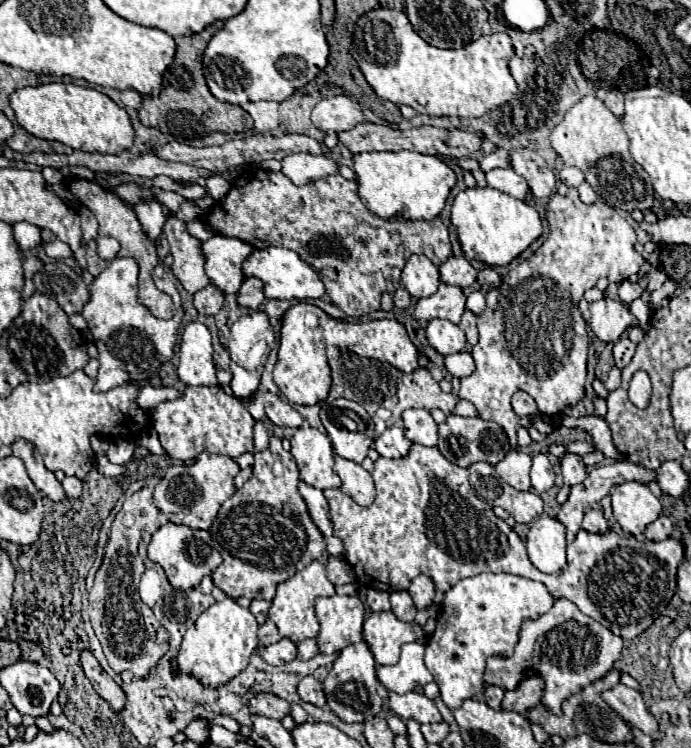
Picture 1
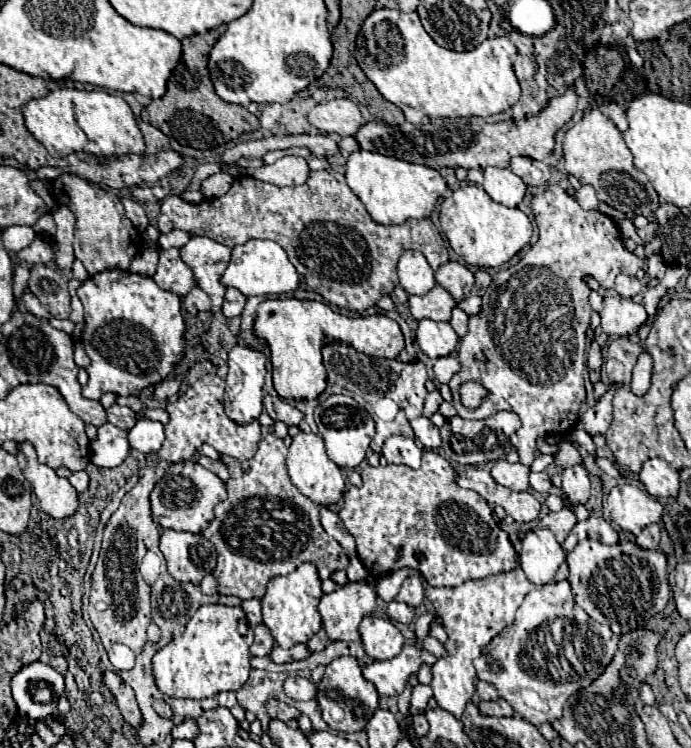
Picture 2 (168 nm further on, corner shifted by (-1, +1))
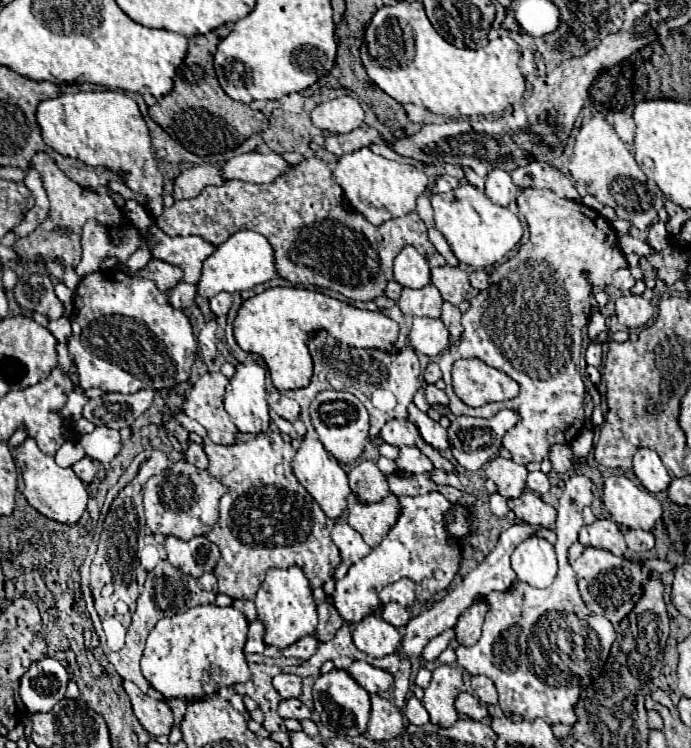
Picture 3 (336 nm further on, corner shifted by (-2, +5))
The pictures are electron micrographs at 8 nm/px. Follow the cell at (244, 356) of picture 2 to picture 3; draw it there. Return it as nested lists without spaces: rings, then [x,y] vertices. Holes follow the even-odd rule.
[[[258,362],[236,366],[236,376],[230,380],[230,386],[224,396],[224,408],[240,432],[258,434],[258,432],[266,432],[270,426],[265,381],[266,370]]]

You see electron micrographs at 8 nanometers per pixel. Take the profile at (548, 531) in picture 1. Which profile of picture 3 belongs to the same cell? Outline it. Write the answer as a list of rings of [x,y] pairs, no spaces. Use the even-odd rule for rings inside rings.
[[[528,538],[516,546],[510,556],[512,568],[520,582],[534,588],[546,588],[556,576],[556,554],[554,546],[542,538]]]

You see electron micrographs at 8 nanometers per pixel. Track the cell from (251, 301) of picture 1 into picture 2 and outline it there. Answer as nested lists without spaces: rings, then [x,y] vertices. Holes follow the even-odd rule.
[[[227,288],[227,294],[225,294],[225,302],[223,302],[223,314],[225,316],[239,316],[243,312],[243,306],[247,302],[247,296],[243,296],[239,290],[233,290],[233,288]]]

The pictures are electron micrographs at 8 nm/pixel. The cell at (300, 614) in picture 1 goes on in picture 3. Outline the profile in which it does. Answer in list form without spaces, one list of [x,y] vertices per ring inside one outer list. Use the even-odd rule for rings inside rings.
[[[292,566],[286,570],[270,568],[256,594],[254,604],[258,610],[258,620],[266,628],[266,634],[264,634],[266,644],[272,644],[272,646],[284,650],[286,646],[292,646],[296,640],[316,632],[318,614],[316,614],[316,604],[312,598],[312,588],[310,588],[308,578],[304,576],[302,568],[298,568],[298,566]]]

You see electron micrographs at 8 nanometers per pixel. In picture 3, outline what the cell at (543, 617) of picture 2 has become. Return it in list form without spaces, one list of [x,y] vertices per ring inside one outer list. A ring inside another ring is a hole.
[[[572,474],[566,480],[564,494],[560,498],[558,506],[558,518],[556,518],[556,556],[558,556],[558,574],[552,586],[538,590],[534,586],[528,586],[524,582],[514,582],[508,590],[504,592],[490,592],[486,596],[486,604],[490,606],[484,626],[482,626],[482,636],[474,646],[460,646],[456,650],[458,656],[458,666],[468,670],[472,676],[482,674],[488,676],[496,690],[498,690],[498,706],[502,708],[504,714],[512,716],[522,716],[524,720],[534,720],[542,718],[544,722],[552,724],[574,724],[578,716],[574,714],[576,702],[580,698],[580,692],[600,676],[606,660],[610,646],[616,638],[614,626],[606,616],[594,614],[586,608],[586,604],[580,598],[578,586],[576,586],[576,576],[572,566],[568,564],[568,548],[578,540],[578,532],[582,528],[582,508],[592,504],[592,482],[590,478],[582,474]]]

